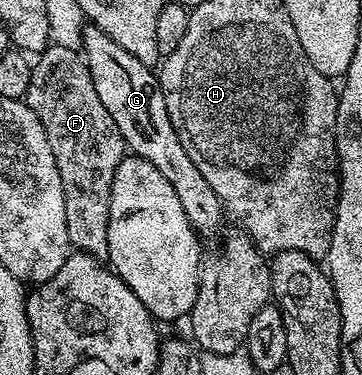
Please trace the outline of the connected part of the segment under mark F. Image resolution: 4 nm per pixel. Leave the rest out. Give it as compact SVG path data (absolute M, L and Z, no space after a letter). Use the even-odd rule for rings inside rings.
M54 42L48 44L34 57L25 103L33 110L33 114L37 114L49 138L49 150L53 150L57 170L61 174L61 190L65 194L65 222L72 249L88 252L96 258L106 257L109 246L111 187L117 166L124 158L125 145L121 130L117 130L117 122L113 122L109 110L105 110L101 103L101 98L97 98L97 86L93 86L87 61L79 52Z

